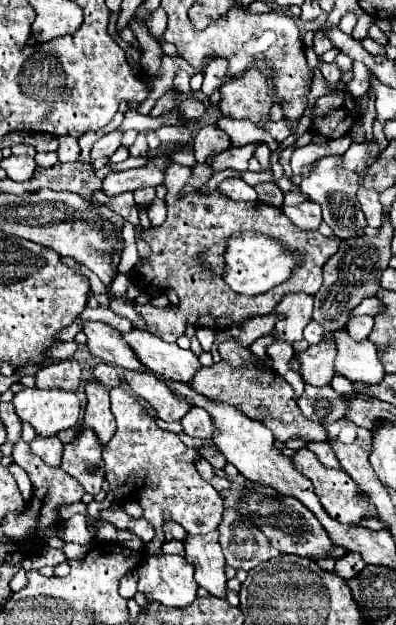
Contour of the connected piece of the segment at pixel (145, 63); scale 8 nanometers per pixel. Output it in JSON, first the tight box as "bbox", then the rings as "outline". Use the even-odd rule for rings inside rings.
{"bbox":[128,18,162,76],"outline":[[[130,18],[128,20],[128,28],[134,32],[138,44],[142,46],[142,58],[140,58],[140,66],[146,74],[154,76],[160,70],[160,58],[162,58],[162,48],[160,44],[150,36],[146,24],[138,18]]]}

